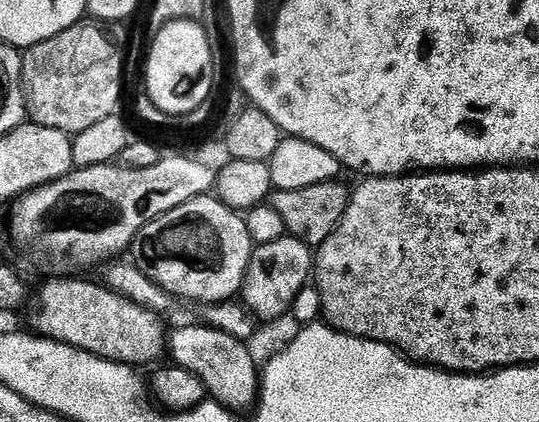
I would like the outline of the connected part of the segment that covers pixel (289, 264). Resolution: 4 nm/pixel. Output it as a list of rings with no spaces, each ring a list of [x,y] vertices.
[[[284,237],[269,241],[269,245],[255,247],[251,252],[249,269],[243,282],[242,302],[260,320],[275,319],[290,312],[294,299],[313,275],[313,251],[301,241]]]

